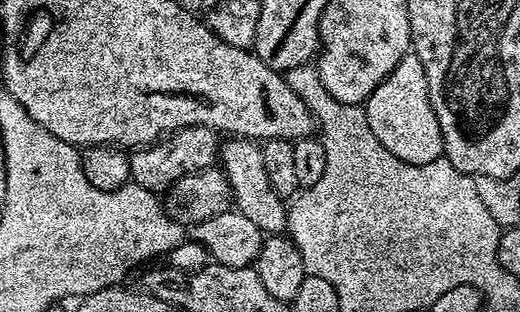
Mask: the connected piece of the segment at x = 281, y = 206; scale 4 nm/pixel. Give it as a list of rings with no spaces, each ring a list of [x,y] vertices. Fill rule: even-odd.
[[[227,138],[220,143],[217,160],[231,187],[234,211],[245,214],[245,218],[250,218],[265,234],[286,233],[288,205],[284,197],[276,194],[271,188],[269,174],[265,174],[262,147],[254,140]]]

